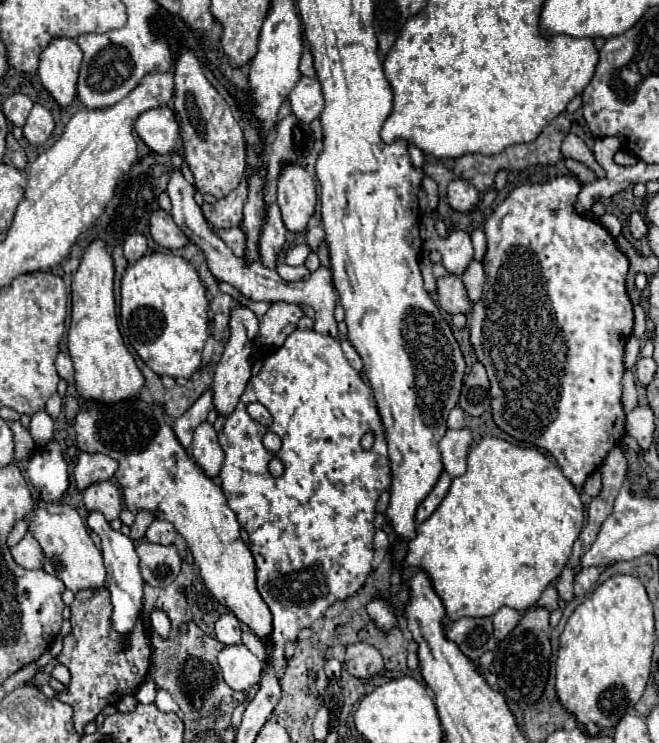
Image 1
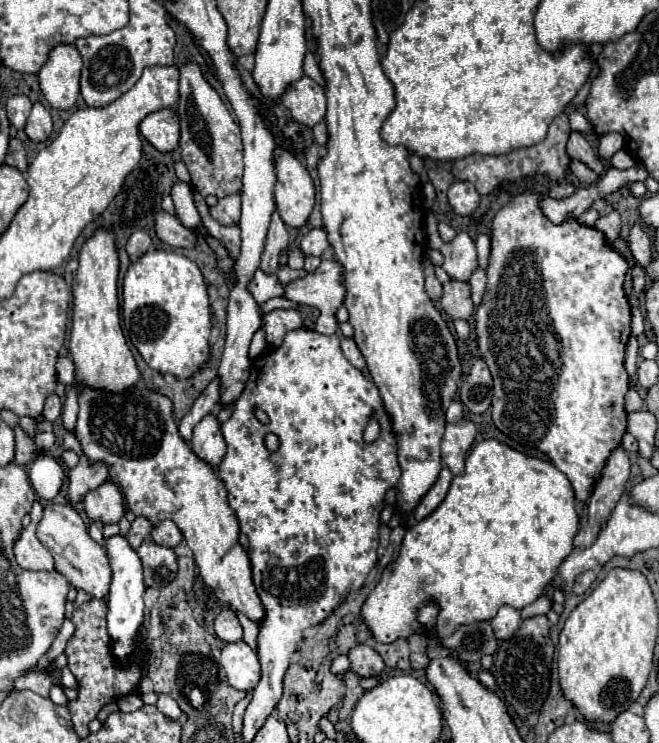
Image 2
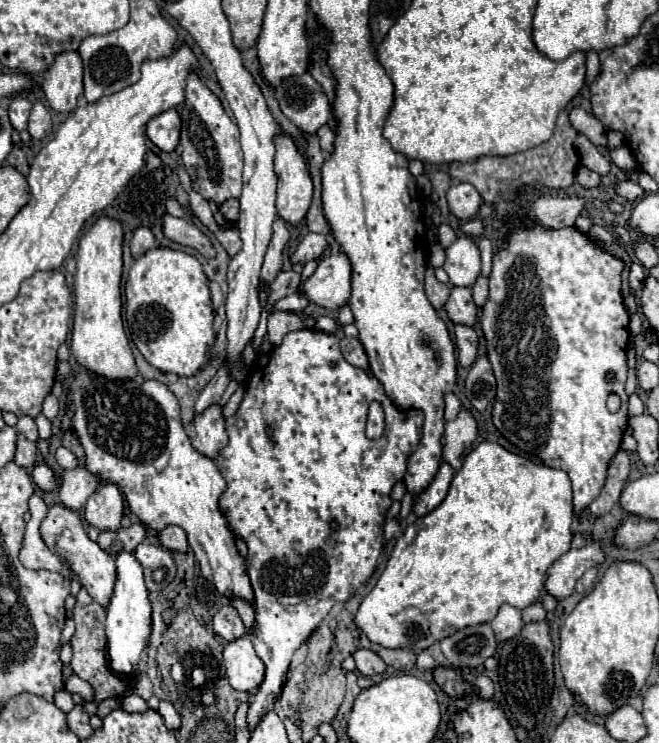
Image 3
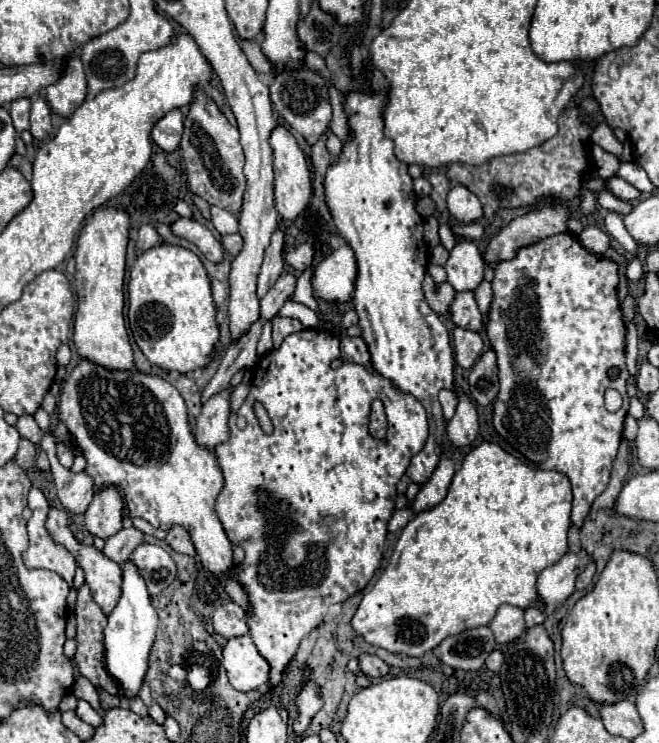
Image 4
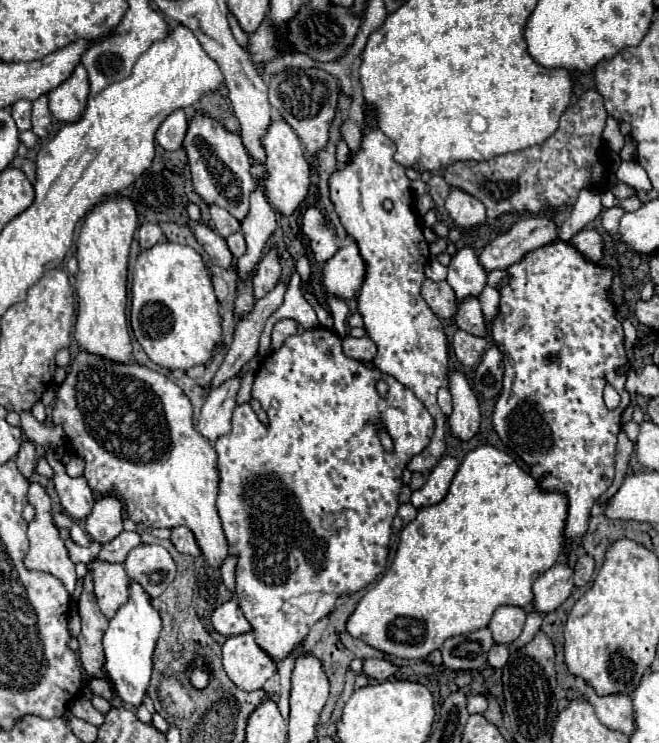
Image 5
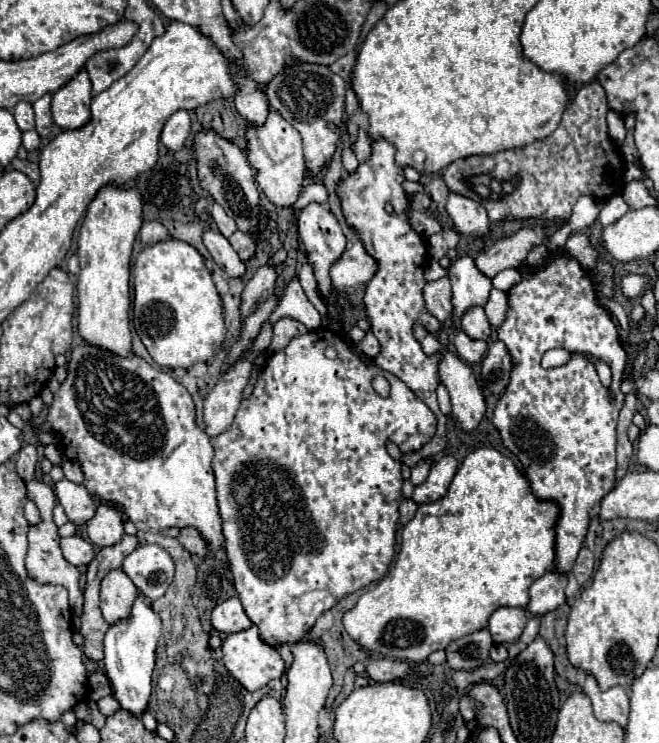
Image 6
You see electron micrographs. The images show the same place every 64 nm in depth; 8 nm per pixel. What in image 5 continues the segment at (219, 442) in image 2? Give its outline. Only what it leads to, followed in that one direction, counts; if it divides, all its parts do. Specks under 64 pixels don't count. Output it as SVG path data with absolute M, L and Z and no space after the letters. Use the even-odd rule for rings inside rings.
M232 376L220 386L210 390L198 420L198 432L210 442L230 432L230 418L236 408L236 394L238 394L240 382L242 382L242 376Z

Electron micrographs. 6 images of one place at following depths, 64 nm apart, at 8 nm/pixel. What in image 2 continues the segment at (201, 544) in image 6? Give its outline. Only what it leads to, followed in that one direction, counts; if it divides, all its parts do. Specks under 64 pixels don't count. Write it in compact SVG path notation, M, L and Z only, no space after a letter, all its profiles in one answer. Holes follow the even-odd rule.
M164 520L158 526L152 528L152 540L160 546L168 546L168 548L176 548L182 542L182 532L180 528L172 522L172 520Z

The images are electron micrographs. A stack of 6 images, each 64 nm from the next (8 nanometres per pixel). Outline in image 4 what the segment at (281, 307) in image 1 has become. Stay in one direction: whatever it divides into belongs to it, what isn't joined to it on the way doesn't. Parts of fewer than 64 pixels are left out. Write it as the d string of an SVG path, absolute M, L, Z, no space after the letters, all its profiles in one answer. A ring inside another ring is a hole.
M274 316L272 318L272 338L274 338L274 348L280 348L282 340L286 336L290 336L292 332L300 332L304 326L294 320L294 318L280 318L280 316Z

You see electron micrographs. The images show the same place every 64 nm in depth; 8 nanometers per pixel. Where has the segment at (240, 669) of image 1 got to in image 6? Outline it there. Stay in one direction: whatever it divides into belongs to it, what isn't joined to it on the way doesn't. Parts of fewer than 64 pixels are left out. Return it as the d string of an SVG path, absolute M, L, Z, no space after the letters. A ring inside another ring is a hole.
M254 624L242 632L228 634L228 638L222 642L222 654L224 654L222 656L224 666L246 690L258 690L258 688L266 686L270 680L280 678L286 670L280 652L272 644L268 644L260 638L258 626L254 626Z

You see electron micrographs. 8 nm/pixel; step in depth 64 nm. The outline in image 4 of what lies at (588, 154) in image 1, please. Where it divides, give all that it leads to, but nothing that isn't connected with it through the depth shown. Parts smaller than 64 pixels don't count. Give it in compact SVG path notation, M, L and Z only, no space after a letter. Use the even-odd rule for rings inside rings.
M596 144L590 148L590 158L592 158L592 162L594 162L596 172L598 172L600 178L608 180L608 178L612 178L612 176L618 172L620 160L618 160L614 154L606 152L604 148L600 148L600 146L596 146Z

